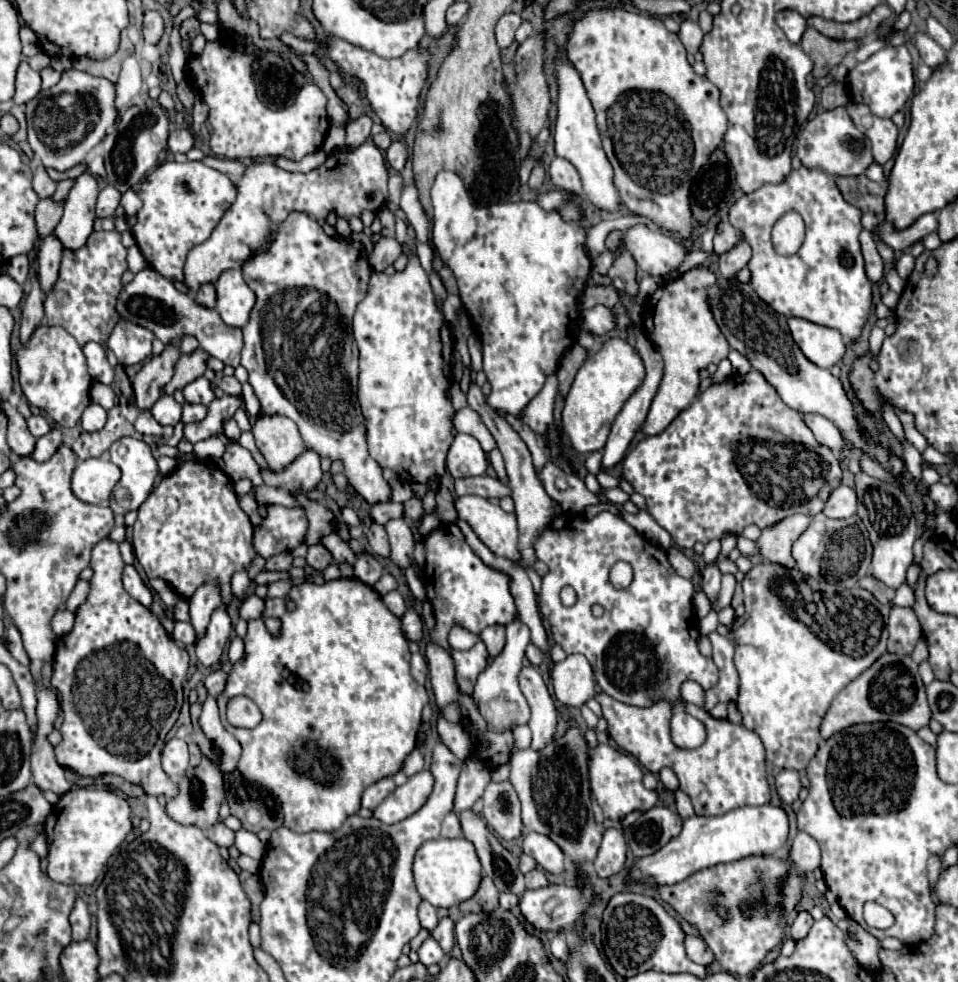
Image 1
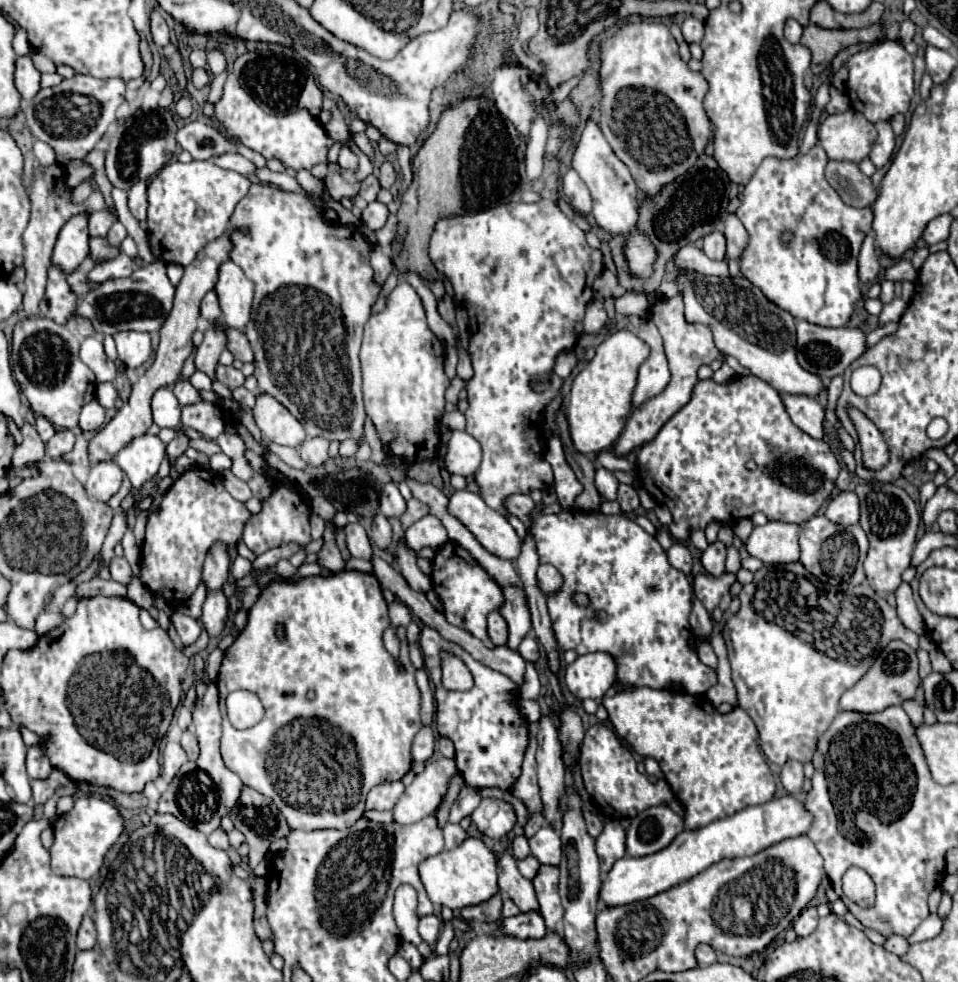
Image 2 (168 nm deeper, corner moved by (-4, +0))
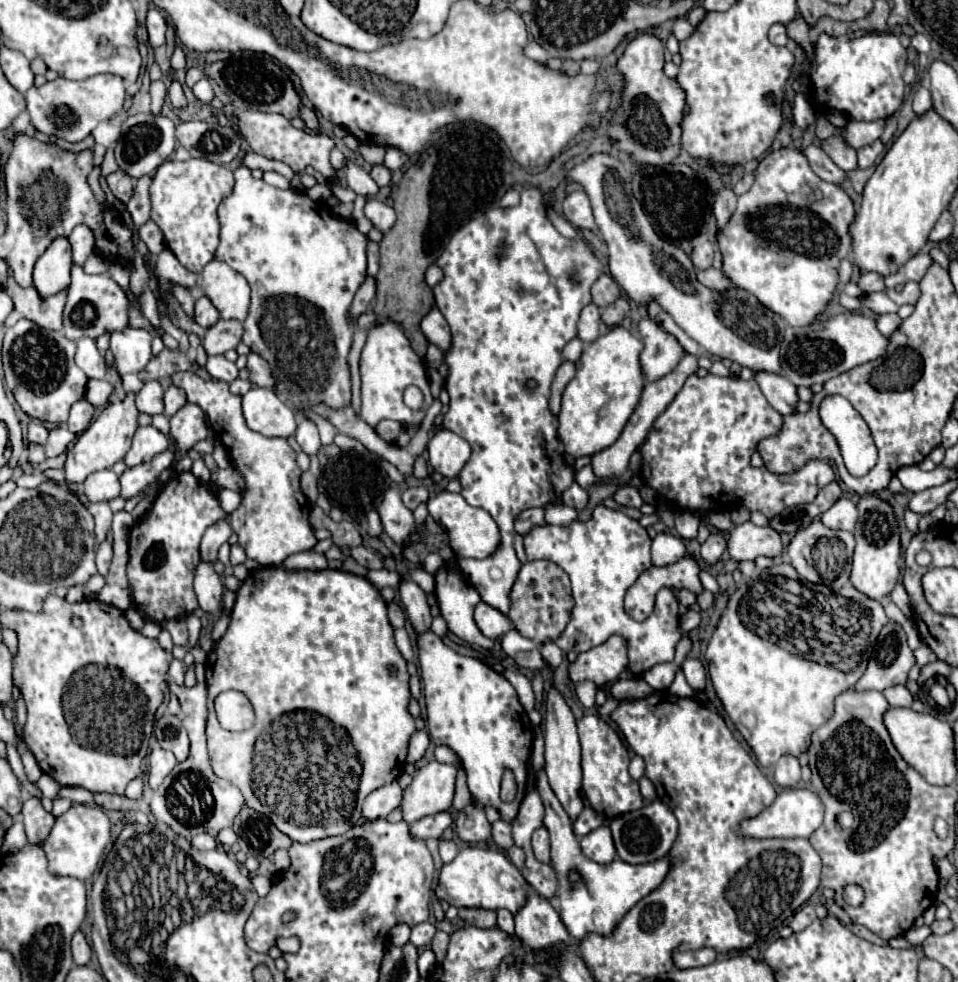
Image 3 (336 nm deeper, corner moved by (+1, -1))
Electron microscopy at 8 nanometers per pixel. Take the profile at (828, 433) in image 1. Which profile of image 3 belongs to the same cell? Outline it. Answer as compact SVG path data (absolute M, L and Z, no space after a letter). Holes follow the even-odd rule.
M756 371L754 381L758 383L760 391L768 399L768 403L782 415L794 413L794 405L798 401L796 387L790 383L784 375L768 373L768 371Z

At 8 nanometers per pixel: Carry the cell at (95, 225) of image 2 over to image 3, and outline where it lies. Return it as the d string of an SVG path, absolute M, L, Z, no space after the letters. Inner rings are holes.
M76 227L68 235L72 247L72 265L82 265L94 253L94 235L88 227Z

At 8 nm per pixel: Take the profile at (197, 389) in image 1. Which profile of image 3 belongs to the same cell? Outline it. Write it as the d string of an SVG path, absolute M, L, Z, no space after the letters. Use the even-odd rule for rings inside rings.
M170 385L164 395L164 415L172 417L182 405L186 405L186 393L180 387Z

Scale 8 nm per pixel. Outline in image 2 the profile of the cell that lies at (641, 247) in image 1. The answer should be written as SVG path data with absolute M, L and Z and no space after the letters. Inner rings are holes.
M691 244L677 250L677 254L673 256L673 264L679 272L695 270L699 274L713 274L713 276L727 276L729 274L727 262L715 262L715 260L707 258L701 248L691 246Z

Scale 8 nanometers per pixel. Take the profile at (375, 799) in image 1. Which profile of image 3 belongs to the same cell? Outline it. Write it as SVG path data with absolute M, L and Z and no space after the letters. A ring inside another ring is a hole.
M394 781L394 783L388 783L388 785L372 791L372 793L366 797L364 807L362 807L362 815L364 815L364 819L374 821L374 819L386 817L386 815L388 815L390 811L394 811L400 803L402 803L402 789L400 789L400 785Z

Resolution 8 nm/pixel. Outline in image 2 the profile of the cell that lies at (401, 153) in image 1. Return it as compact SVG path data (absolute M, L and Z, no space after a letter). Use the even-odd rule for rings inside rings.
M383 162L381 168L379 168L379 184L381 184L381 188L389 190L395 180L397 180L397 172L395 172L393 162Z

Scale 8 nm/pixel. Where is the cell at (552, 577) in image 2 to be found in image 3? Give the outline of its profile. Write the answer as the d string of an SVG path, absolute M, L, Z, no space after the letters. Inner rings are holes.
M544 559L528 561L522 565L516 583L510 591L510 611L508 611L508 619L520 635L532 639L536 645L556 641L570 621L572 607L574 607L574 597L570 589L570 579L564 569Z

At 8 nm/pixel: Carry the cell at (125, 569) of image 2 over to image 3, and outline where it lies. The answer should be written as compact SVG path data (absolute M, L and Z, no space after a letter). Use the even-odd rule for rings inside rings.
M102 541L96 549L96 567L98 567L98 573L102 577L108 575L108 567L110 567L110 561L112 561L112 543L108 541Z

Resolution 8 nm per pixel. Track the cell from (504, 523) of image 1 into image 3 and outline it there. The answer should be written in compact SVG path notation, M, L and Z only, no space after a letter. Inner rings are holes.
M442 491L440 495L436 495L434 499L428 501L428 511L430 511L430 517L444 527L444 531L448 535L448 543L458 557L484 559L484 557L490 557L494 553L494 547L498 547L498 539L500 539L498 525L494 523L490 513L484 509L468 505L462 495Z

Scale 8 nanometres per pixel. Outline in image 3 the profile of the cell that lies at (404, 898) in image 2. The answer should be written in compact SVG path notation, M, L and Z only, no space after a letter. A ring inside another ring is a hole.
M404 923L396 925L396 927L390 931L390 941L392 941L394 945L398 945L398 947L406 945L408 939L410 939L410 927L404 925Z

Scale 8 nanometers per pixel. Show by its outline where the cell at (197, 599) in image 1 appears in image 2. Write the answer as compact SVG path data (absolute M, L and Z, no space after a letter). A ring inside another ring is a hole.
M213 546L209 550L203 566L203 584L207 586L207 590L223 590L229 576L229 564L231 560L225 546Z

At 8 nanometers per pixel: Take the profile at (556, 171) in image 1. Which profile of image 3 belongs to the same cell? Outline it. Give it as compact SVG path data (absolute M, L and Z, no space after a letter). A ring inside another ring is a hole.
M574 191L570 195L566 195L564 199L564 217L578 229L588 229L592 233L598 233L598 225L594 223L594 215L592 215L592 207L590 207L590 199L586 193L582 191Z

